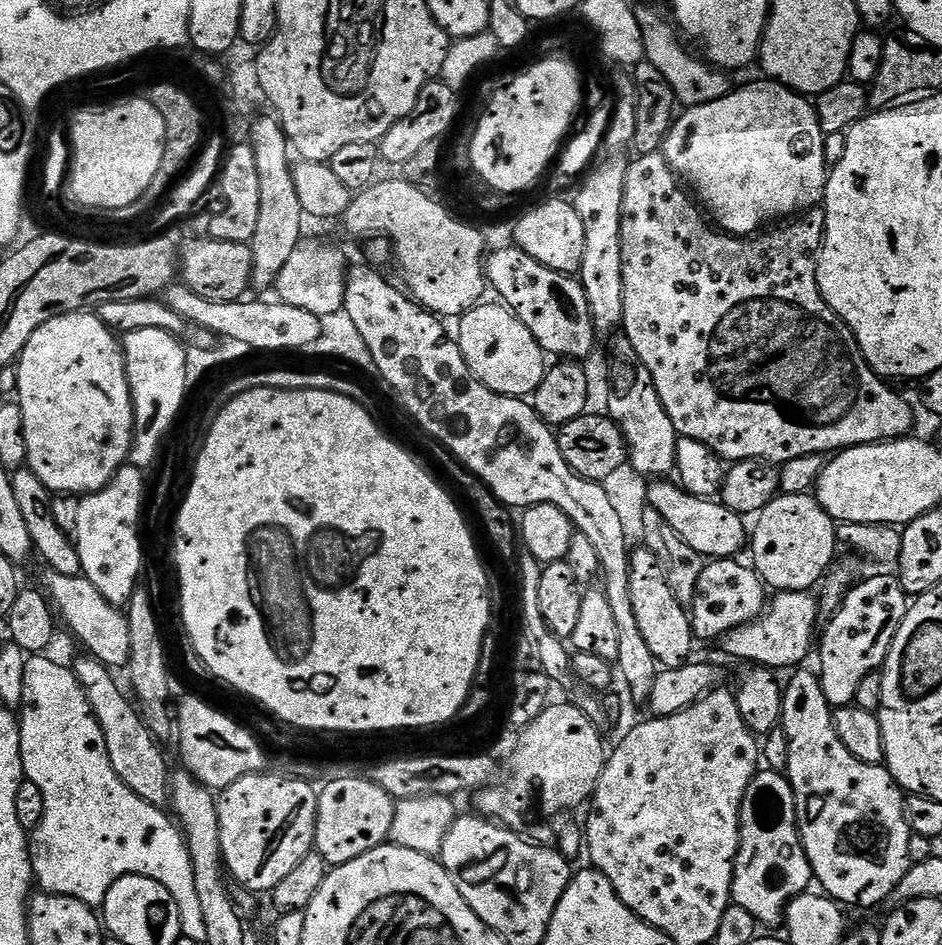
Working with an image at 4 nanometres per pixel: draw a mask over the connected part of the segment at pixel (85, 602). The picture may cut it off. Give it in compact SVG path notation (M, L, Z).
M49 571L42 585L49 601L58 609L59 619L85 644L87 651L113 670L123 669L130 658L130 626L128 617L111 604L83 575L67 576Z

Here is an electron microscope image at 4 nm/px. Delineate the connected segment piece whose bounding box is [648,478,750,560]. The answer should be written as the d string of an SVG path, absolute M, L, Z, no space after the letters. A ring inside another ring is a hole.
M656 478L648 485L648 503L674 530L678 530L680 540L686 542L693 552L702 558L712 560L731 560L739 557L740 551L745 551L750 540L750 528L745 517L740 513L730 510L722 502L706 496L695 496L685 492L679 483L668 478Z

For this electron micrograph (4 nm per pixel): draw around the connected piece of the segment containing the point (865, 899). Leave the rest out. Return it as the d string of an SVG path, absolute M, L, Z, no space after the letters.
M804 670L793 671L789 675L793 676L783 685L782 727L790 742L786 775L794 790L802 846L815 883L820 883L819 887L827 895L844 906L853 904L856 908L872 908L891 897L894 886L902 882L910 867L910 838L914 833L904 809L906 796L884 764L858 762L858 758L842 746L842 738L838 738L838 730L834 730L832 721L834 709L826 702L826 694L822 694L819 675L815 671L800 671Z

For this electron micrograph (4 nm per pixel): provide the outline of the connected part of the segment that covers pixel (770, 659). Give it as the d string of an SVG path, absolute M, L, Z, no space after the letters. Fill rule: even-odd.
M811 591L776 592L773 597L773 600L771 597L767 601L757 620L725 632L719 637L718 645L720 644L726 655L733 656L736 660L749 660L749 665L773 670L792 670L803 665L800 663L807 658L808 651L811 648L813 651L814 641L818 636L818 625L822 620L820 602Z

